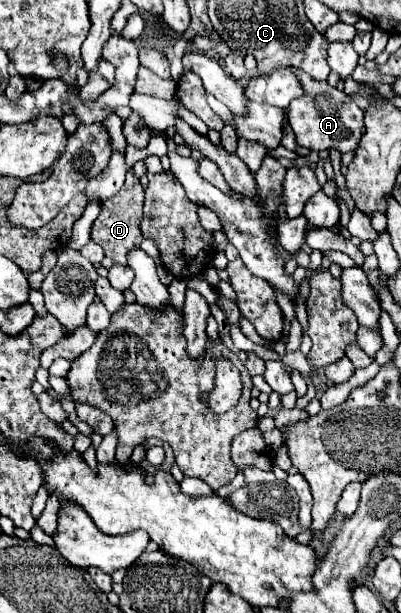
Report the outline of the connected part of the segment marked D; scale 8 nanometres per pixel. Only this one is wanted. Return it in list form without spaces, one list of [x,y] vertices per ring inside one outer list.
[[[130,170],[126,174],[126,182],[124,182],[122,190],[116,196],[112,196],[110,200],[106,200],[106,204],[102,204],[102,210],[100,210],[98,218],[92,224],[92,232],[90,232],[92,242],[102,246],[104,254],[108,258],[112,258],[114,264],[124,266],[126,258],[128,258],[128,252],[142,244],[142,234],[140,234],[142,204],[144,204],[144,188],[140,184],[140,178]]]

